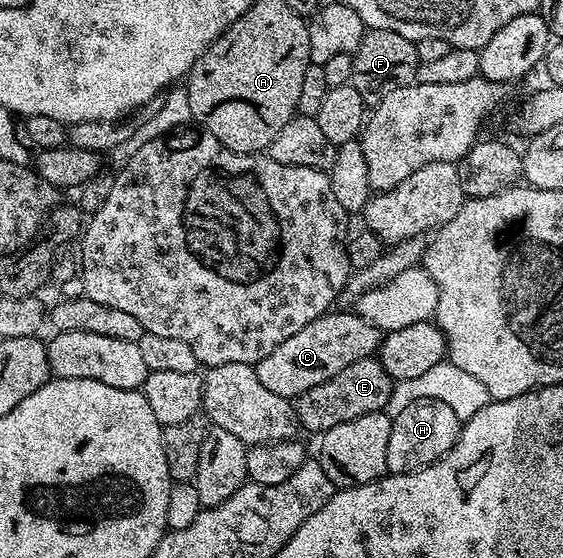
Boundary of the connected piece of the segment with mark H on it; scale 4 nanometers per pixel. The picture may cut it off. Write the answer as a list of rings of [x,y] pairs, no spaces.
[[[419,399],[407,403],[403,411],[392,414],[391,436],[387,442],[389,473],[413,473],[416,469],[435,463],[457,442],[463,422],[439,399]]]

